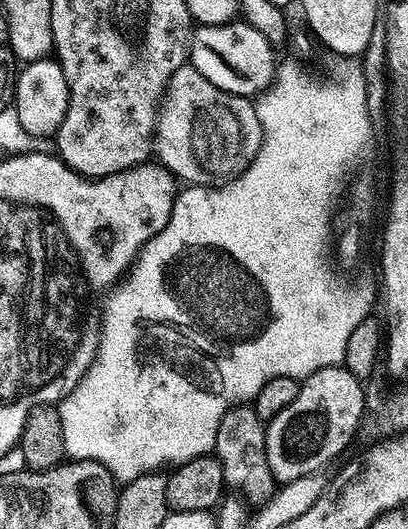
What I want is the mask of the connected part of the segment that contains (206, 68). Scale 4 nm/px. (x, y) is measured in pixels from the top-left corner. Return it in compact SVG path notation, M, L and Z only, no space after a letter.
M244 20L224 26L198 26L188 43L188 62L216 88L243 96L254 96L266 89L276 77L275 47L263 34Z

